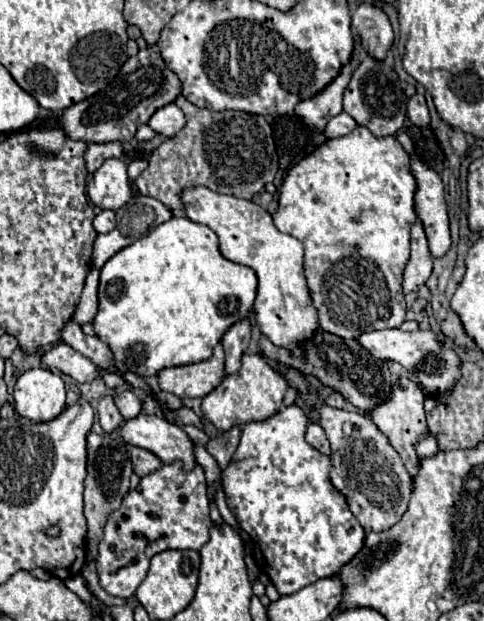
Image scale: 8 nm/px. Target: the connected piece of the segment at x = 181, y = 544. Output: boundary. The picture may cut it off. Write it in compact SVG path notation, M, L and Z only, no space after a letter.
M174 460L172 464L142 476L140 484L124 496L122 506L112 512L108 524L104 524L104 536L96 556L100 586L112 596L124 600L132 598L146 578L154 554L164 550L200 550L210 538L210 526L208 486L200 464L188 472L182 460Z

